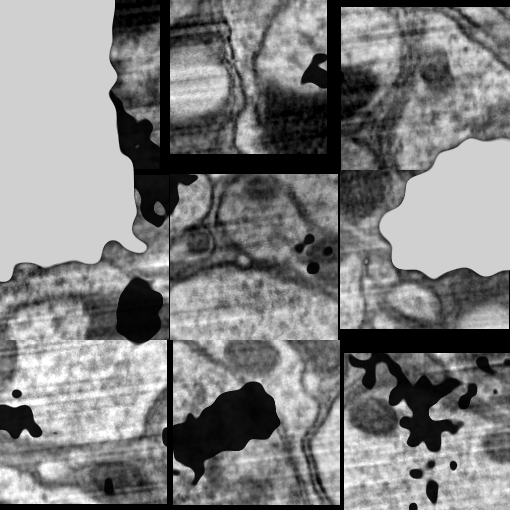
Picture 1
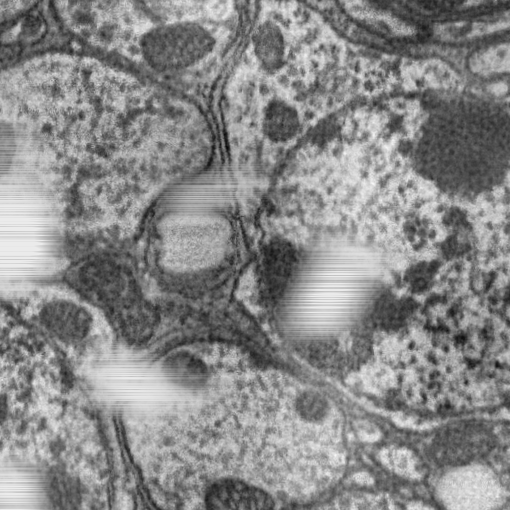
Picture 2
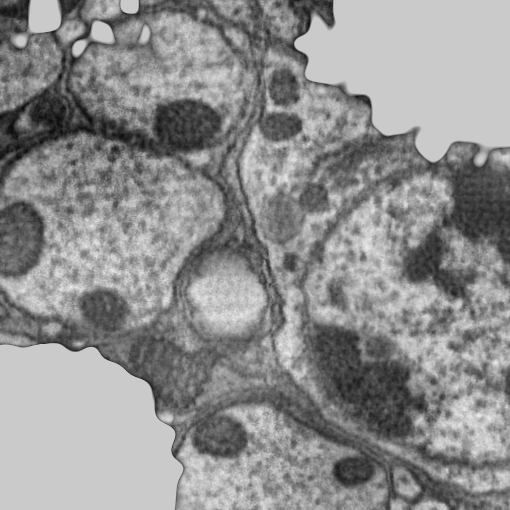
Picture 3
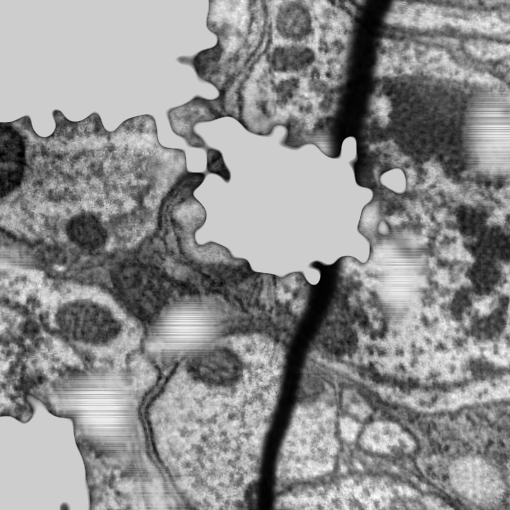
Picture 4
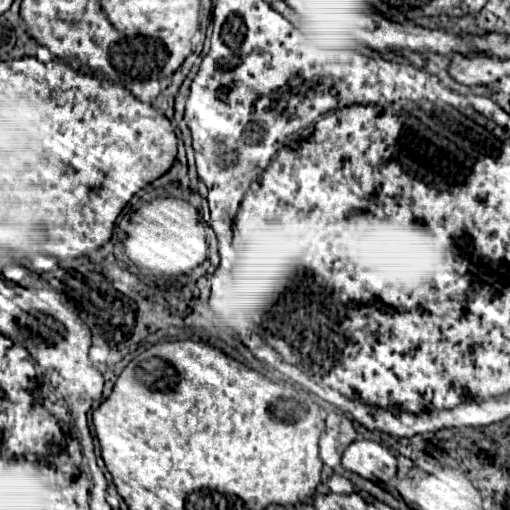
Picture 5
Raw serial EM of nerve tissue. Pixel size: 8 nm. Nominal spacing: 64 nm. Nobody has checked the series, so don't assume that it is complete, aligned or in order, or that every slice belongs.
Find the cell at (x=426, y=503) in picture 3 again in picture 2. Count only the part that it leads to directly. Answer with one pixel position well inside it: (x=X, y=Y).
(x=401, y=462)

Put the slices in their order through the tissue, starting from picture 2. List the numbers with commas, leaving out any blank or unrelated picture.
2, 1, 5, 4, 3

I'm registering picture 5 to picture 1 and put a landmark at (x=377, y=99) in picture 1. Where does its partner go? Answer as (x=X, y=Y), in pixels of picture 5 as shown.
(x=176, y=64)

